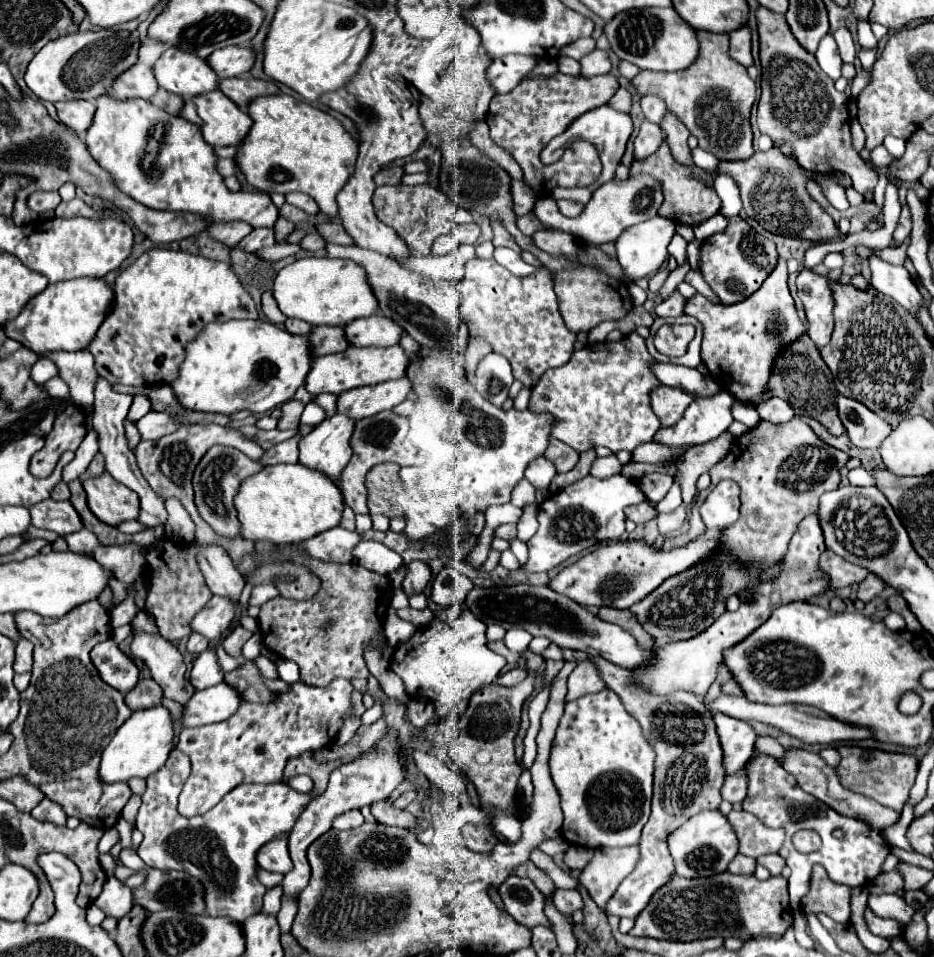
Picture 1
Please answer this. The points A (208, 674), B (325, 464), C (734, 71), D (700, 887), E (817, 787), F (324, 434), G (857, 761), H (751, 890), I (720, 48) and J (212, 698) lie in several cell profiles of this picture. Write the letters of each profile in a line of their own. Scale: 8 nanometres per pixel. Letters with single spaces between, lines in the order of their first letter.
A
B F
C I
D H
E
G
J

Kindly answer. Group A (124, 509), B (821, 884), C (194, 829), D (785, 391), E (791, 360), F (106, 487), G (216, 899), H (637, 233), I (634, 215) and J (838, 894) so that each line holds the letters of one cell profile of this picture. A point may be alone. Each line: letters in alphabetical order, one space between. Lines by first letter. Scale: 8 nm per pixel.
A F
B J
C G
D E
H
I

